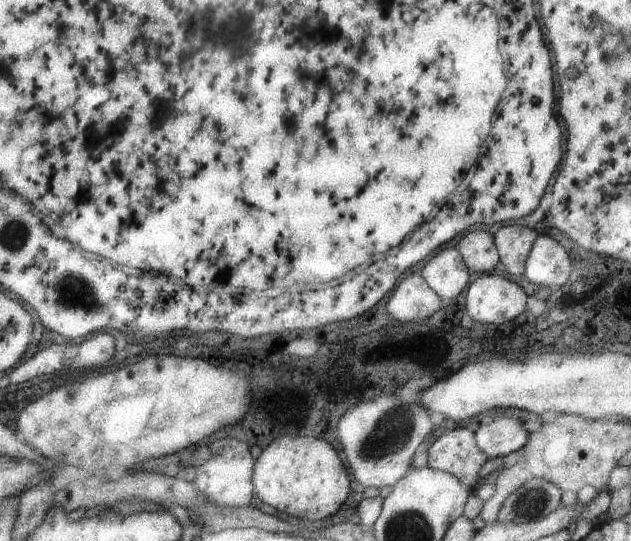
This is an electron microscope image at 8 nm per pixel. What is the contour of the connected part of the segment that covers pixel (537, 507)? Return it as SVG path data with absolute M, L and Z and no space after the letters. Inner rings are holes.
M543 477L529 480L506 498L495 523L523 524L543 520L562 505L562 494L559 486Z

